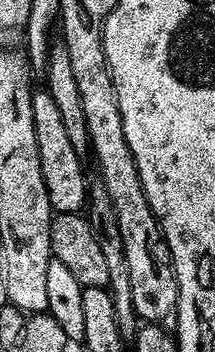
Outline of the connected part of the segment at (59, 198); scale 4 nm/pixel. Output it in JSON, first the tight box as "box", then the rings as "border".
{"box":[32,90,89,213],"border":[[[45,90],[32,91],[33,130],[37,130],[37,150],[41,158],[41,174],[45,178],[45,190],[56,213],[79,212],[86,205],[89,180],[83,177],[84,161],[73,150],[65,122],[57,110],[57,102]]]}

